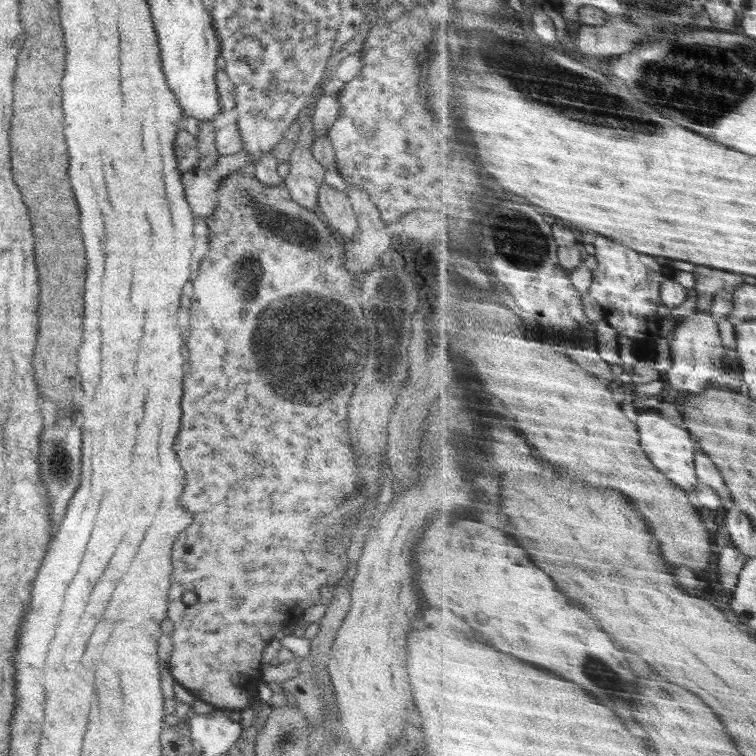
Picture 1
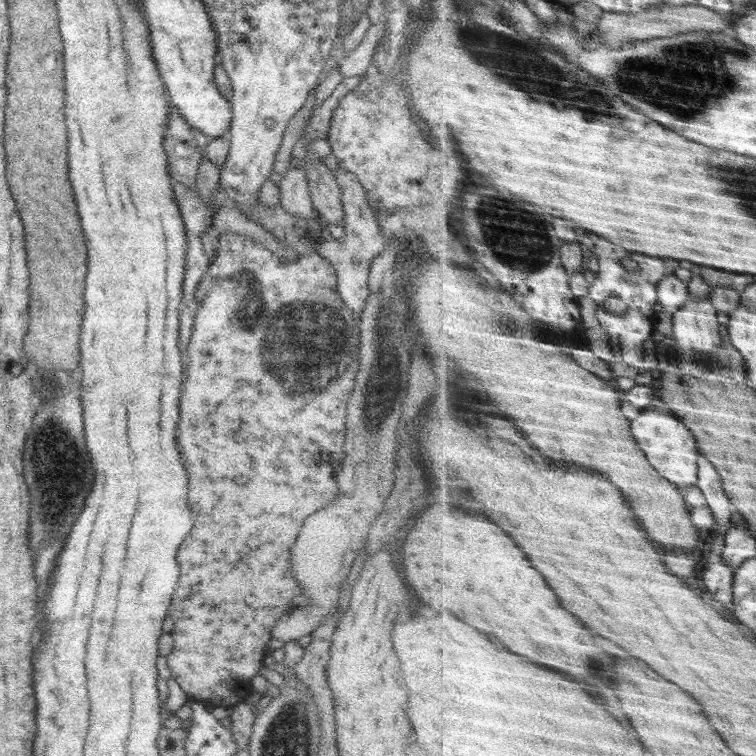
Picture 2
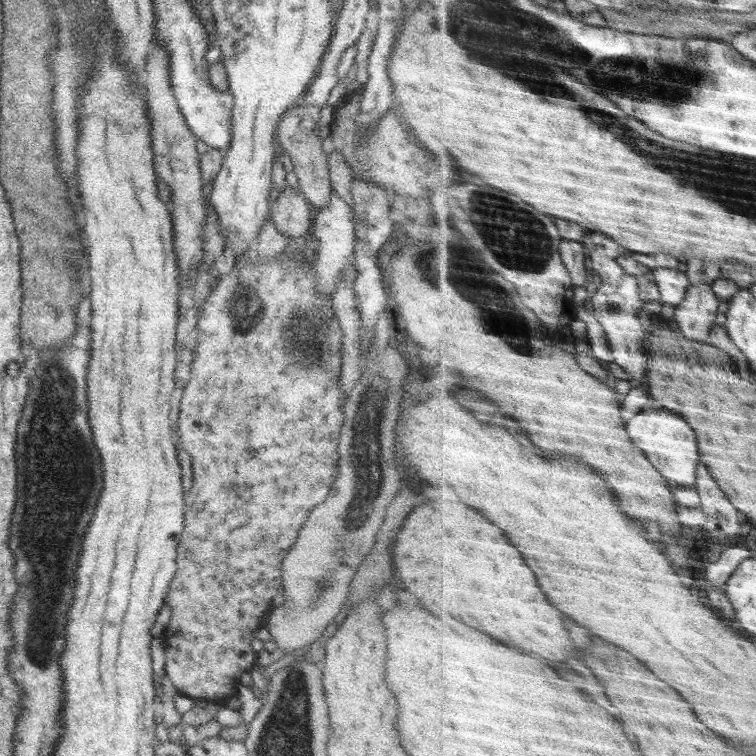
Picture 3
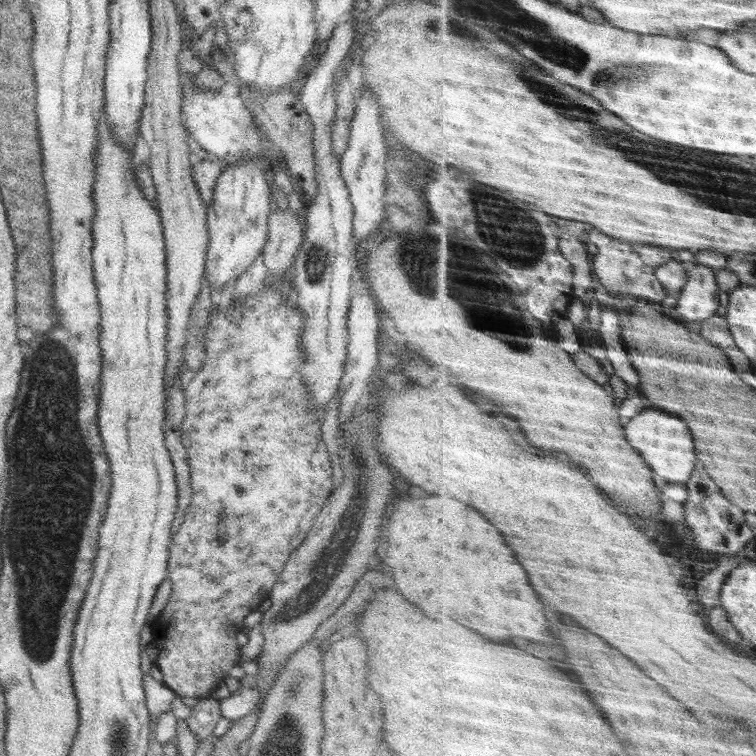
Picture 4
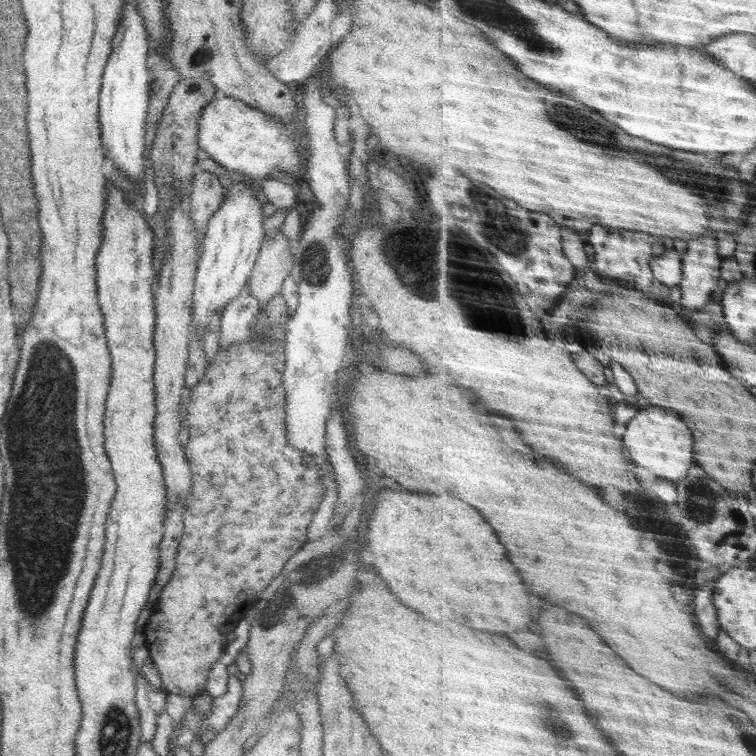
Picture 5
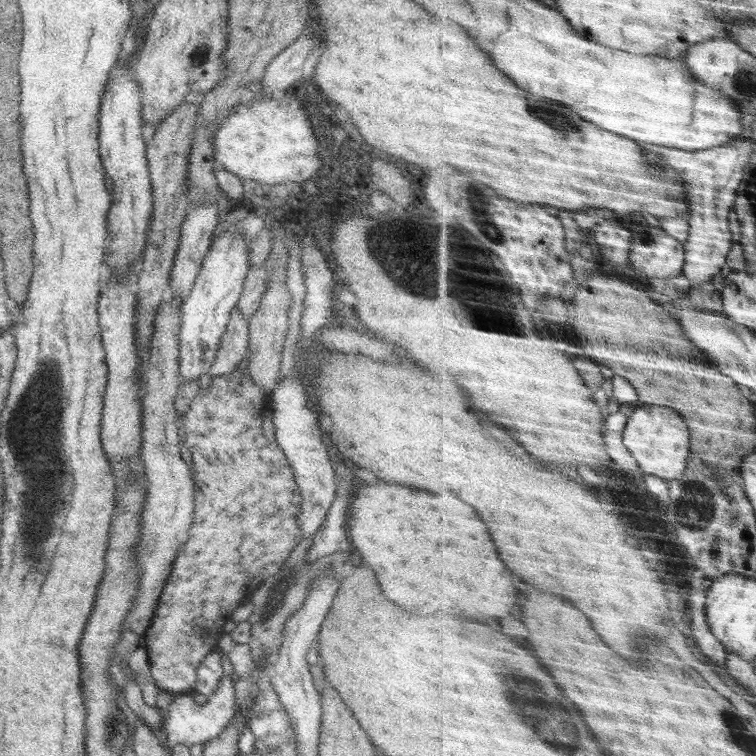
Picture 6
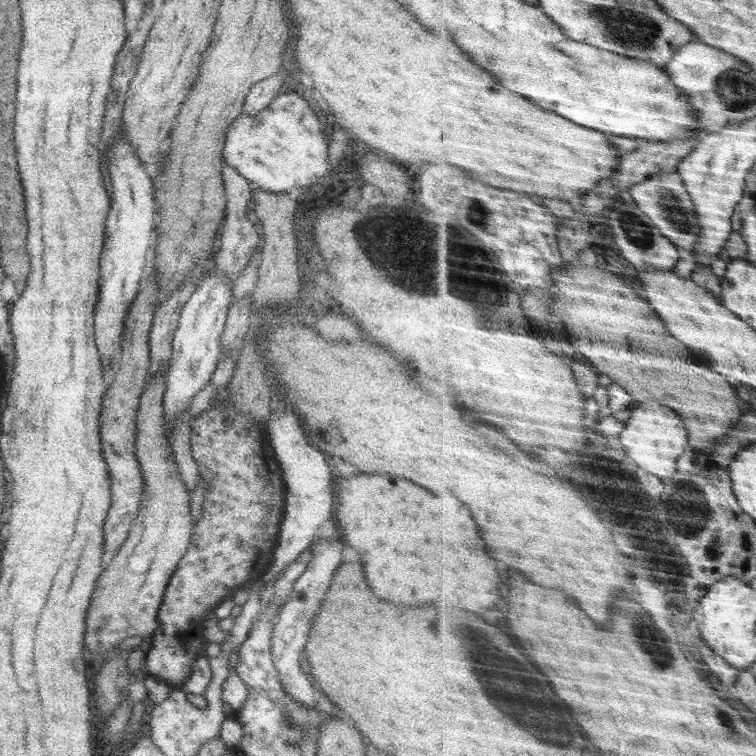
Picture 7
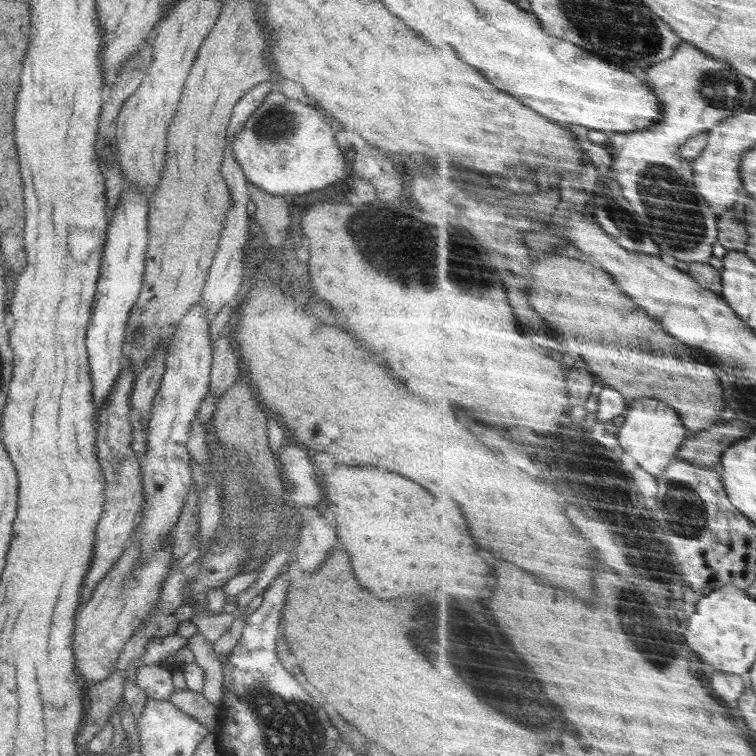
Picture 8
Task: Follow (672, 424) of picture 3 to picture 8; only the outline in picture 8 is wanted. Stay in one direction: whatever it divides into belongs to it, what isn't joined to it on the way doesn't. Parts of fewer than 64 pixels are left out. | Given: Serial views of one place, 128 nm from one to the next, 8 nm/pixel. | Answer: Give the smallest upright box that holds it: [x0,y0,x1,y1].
[620,398,688,477]

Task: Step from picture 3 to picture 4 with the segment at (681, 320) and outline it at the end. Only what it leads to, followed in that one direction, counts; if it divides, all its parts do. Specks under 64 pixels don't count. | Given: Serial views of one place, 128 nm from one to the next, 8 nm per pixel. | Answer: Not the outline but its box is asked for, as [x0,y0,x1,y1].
[676,264,720,327]

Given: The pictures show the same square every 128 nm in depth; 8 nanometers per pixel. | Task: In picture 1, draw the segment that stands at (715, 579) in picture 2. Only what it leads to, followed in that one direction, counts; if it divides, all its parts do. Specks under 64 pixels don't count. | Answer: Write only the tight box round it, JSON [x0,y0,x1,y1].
[718,544,750,590]

